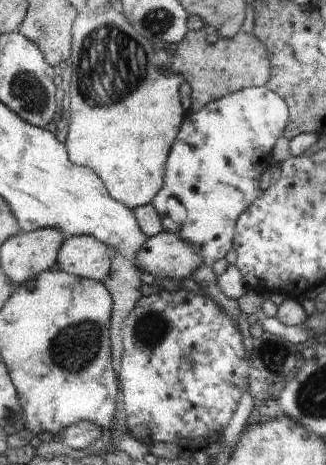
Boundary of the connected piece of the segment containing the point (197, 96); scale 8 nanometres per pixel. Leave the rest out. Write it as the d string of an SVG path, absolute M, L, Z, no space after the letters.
M204 26L191 30L185 39L177 44L171 69L174 74L187 77L191 87L190 111L199 112L207 104L219 98L251 86L261 87L270 80L270 59L267 59L265 45L259 38L245 31L231 38L223 37L213 27Z

